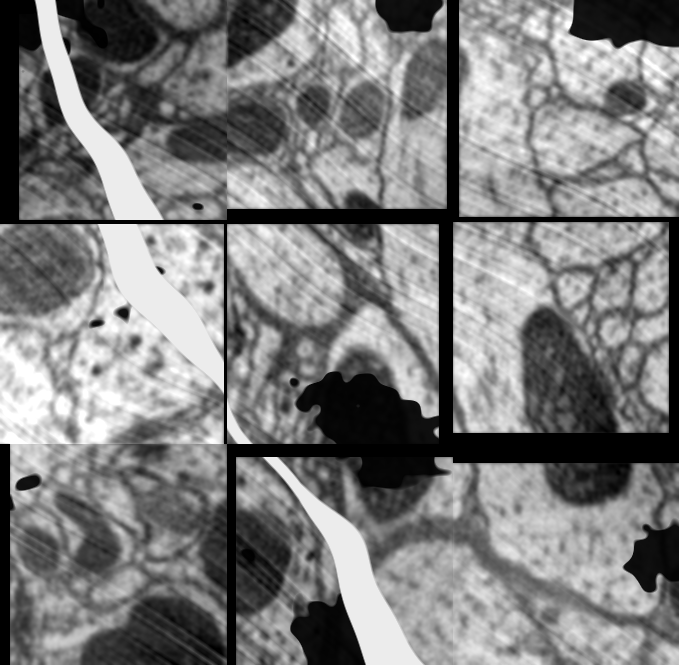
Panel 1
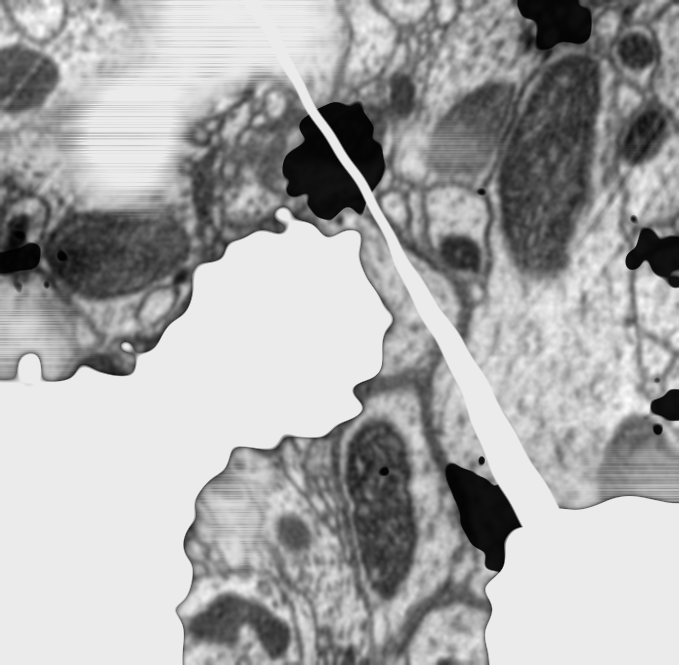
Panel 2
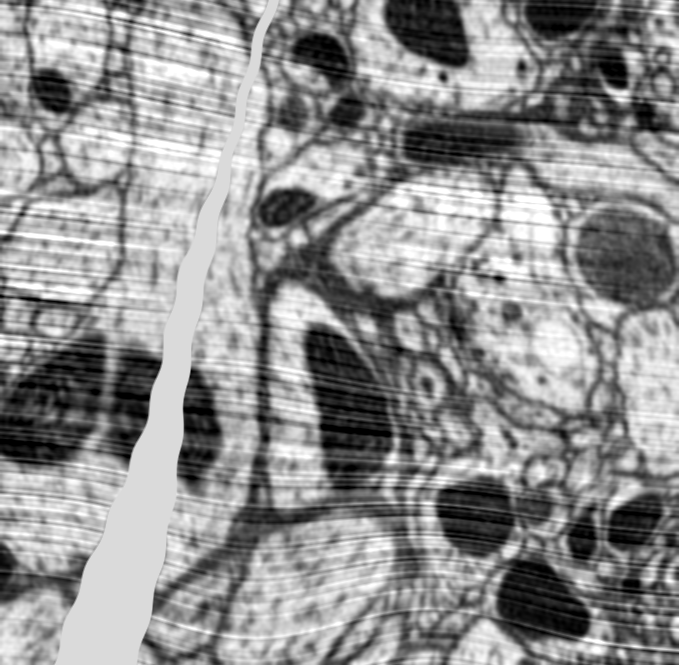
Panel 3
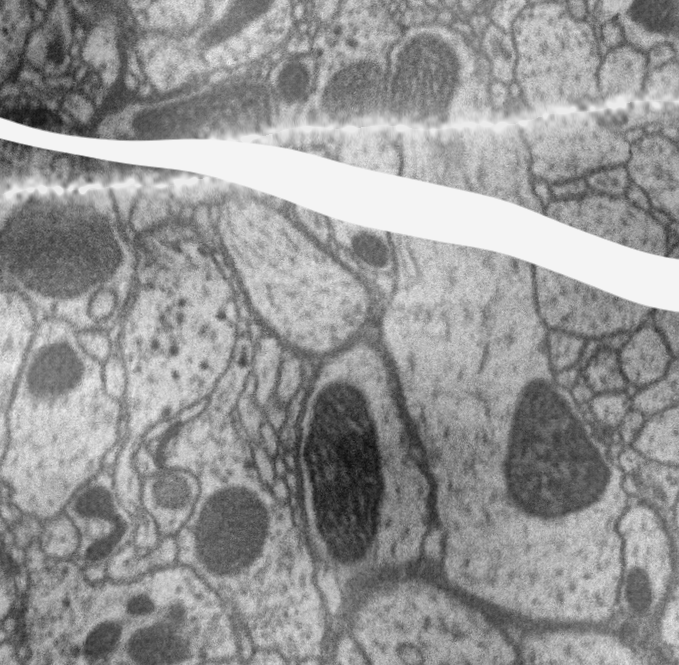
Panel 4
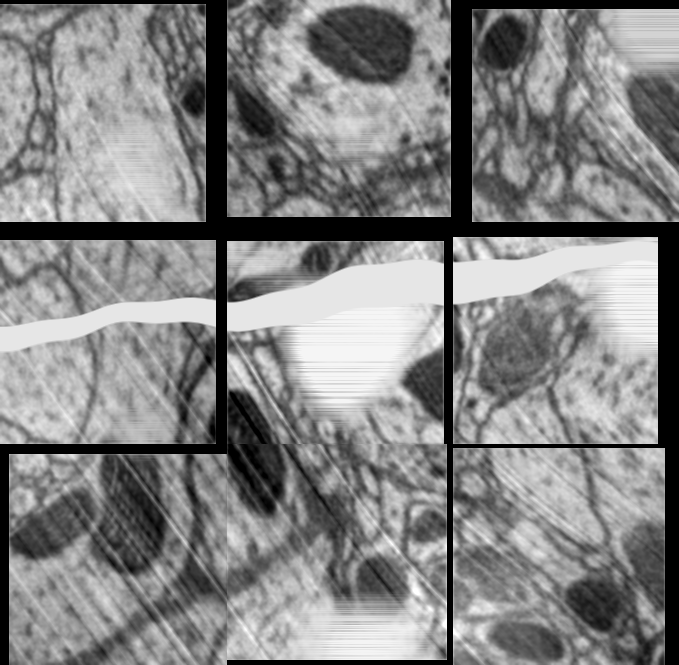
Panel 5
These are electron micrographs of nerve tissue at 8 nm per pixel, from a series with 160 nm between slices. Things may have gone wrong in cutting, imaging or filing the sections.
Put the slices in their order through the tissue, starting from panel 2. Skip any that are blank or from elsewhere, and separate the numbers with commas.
2, 4, 1, 3, 5

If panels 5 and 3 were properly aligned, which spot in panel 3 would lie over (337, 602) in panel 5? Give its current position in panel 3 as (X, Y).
(422, 517)

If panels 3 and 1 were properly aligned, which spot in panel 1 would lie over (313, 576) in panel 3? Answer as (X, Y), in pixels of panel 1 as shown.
(427, 571)

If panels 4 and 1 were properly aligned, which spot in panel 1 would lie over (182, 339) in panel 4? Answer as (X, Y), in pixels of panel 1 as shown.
(149, 348)

